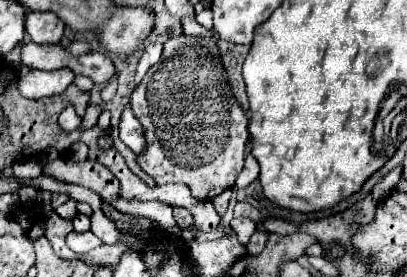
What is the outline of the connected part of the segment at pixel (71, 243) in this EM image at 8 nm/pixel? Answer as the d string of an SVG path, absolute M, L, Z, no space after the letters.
M70 231L66 235L66 245L78 253L78 255L84 255L88 253L90 249L96 249L98 245L102 245L102 241L92 233L92 231L86 231L86 233L76 233L76 231Z

